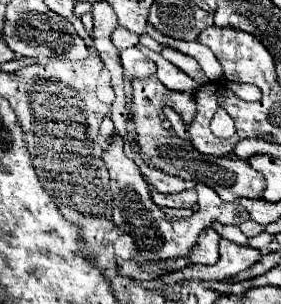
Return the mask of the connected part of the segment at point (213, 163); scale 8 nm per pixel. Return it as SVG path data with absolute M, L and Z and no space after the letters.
M155 75L149 77L149 79L133 79L131 85L133 85L131 113L133 113L133 119L135 119L137 143L141 147L141 153L147 157L149 163L155 165L155 169L161 169L161 171L175 175L175 177L205 183L207 187L217 191L217 195L225 203L233 203L235 199L241 199L241 197L261 199L265 183L263 183L263 177L253 167L249 167L241 159L229 161L229 159L223 159L223 157L203 155L203 153L195 151L195 147L187 139L179 139L163 127L163 105L167 101L169 89L163 87L163 83Z

